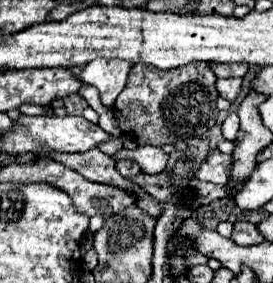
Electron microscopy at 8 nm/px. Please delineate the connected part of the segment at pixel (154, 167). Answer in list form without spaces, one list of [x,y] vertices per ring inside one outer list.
[[[141,145],[141,147],[137,147],[135,151],[119,149],[119,151],[113,155],[113,159],[133,159],[133,161],[137,161],[137,163],[141,165],[141,169],[143,169],[145,173],[155,175],[155,173],[165,171],[169,155],[167,155],[167,153],[163,153],[163,149],[161,149],[161,147]]]

